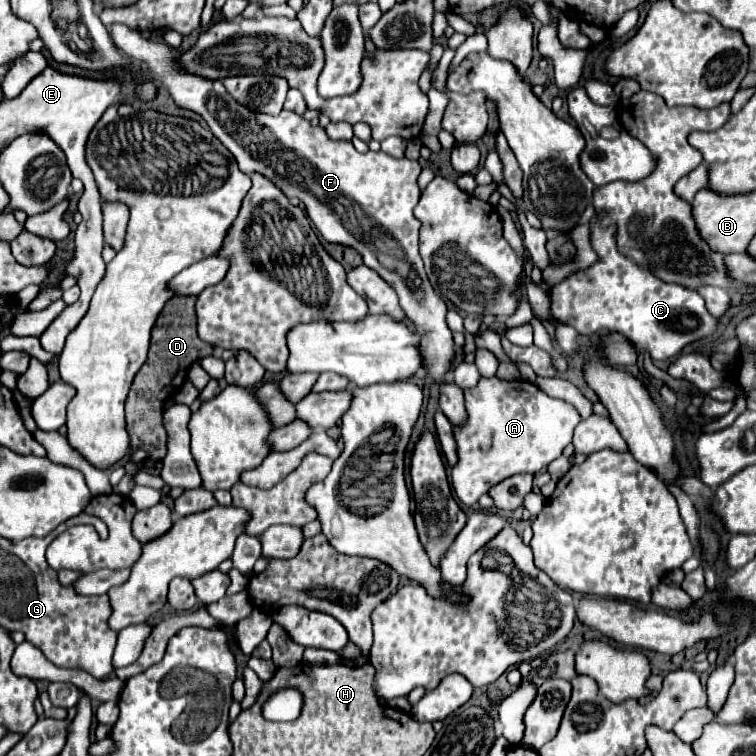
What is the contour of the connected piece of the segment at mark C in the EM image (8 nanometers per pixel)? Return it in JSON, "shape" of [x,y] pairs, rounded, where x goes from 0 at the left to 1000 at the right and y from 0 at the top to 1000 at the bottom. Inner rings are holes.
{"shape":[[[787,288],[782,291],[782,323],[792,336],[790,349],[755,362],[742,376],[731,378],[729,413],[737,423],[771,442],[795,434],[813,437],[829,444],[845,468],[856,463],[861,476],[896,474],[909,455],[935,447],[948,437],[948,421],[938,415],[925,389],[914,389],[911,384],[903,384],[903,378],[872,373],[872,368],[856,357],[845,357],[845,352],[813,331],[808,304],[787,304]]]}

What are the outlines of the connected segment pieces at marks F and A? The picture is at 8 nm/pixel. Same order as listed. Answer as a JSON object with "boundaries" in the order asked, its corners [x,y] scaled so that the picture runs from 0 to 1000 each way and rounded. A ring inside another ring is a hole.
{"boundaries":[[[[147,32],[144,45],[155,66],[197,87],[237,143],[253,146],[271,159],[282,180],[311,206],[324,230],[343,228],[364,241],[380,262],[393,259],[433,320],[470,328],[480,339],[483,352],[522,381],[541,426],[560,439],[562,487],[583,508],[599,476],[599,447],[589,426],[591,405],[575,389],[552,328],[554,291],[546,286],[546,275],[557,259],[552,246],[554,214],[520,209],[507,198],[475,204],[464,188],[438,185],[425,167],[411,167],[401,153],[382,146],[374,146],[369,153],[327,146],[306,130],[292,106],[276,106],[239,90],[237,69],[218,56],[189,50],[187,42],[165,32]]],[[[636,500],[631,511],[615,516],[615,542],[618,542],[618,556],[607,563],[599,563],[602,585],[604,585],[604,614],[599,616],[597,624],[597,638],[604,659],[626,669],[631,661],[644,653],[655,640],[663,635],[687,627],[687,624],[700,624],[710,627],[713,622],[724,619],[726,611],[742,603],[745,593],[755,585],[761,563],[769,558],[766,545],[761,537],[755,537],[747,529],[729,526],[718,516],[713,516],[708,508],[697,503],[681,503],[681,505],[668,505],[660,500]]]]}

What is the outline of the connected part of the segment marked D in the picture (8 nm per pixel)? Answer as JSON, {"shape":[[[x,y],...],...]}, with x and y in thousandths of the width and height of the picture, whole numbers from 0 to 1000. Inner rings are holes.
{"shape":[[[231,392],[226,399],[221,399],[216,415],[202,434],[197,474],[189,481],[187,495],[176,503],[165,534],[173,590],[194,595],[200,601],[200,608],[205,611],[216,608],[221,595],[221,574],[216,566],[216,532],[231,521],[231,513],[239,513],[253,481],[263,476],[263,471],[279,471],[284,463],[284,458],[276,458],[261,444],[258,397],[261,392]]]}

